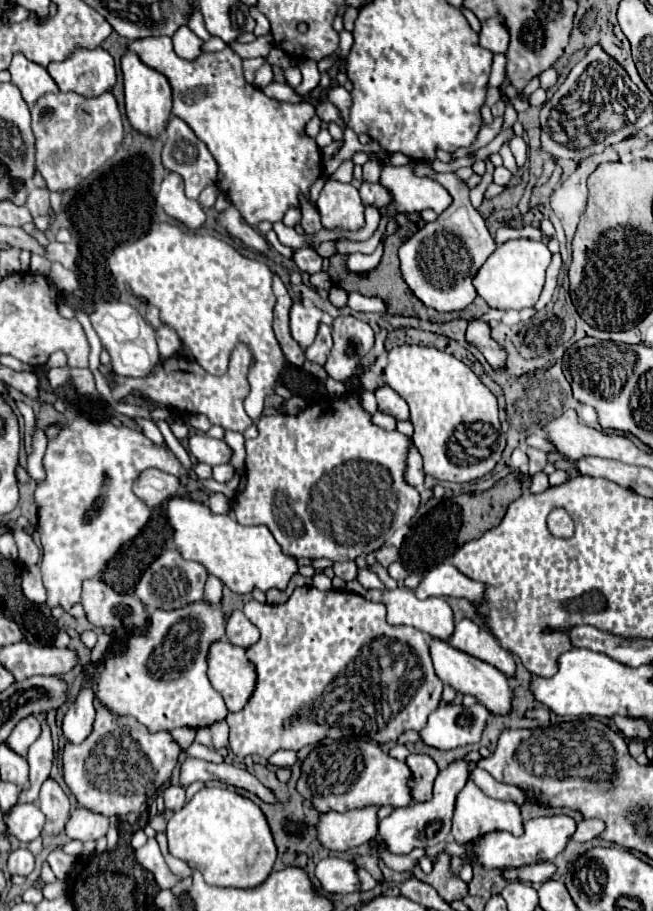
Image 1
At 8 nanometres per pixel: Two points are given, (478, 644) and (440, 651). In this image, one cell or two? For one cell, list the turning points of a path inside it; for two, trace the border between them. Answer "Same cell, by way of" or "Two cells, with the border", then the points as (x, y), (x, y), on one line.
Two cells, with the border (448, 641), (453, 648), (461, 650), (461, 652), (469, 654), (469, 656), (479, 658), (479, 660), (495, 666), (497, 670), (505, 674)

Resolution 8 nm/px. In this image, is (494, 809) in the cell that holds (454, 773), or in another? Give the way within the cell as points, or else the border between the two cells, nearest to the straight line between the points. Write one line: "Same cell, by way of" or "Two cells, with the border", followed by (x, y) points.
Two cells, with the border (450, 837), (452, 819), (455, 813), (455, 806), (457, 805), (457, 796), (470, 779)

